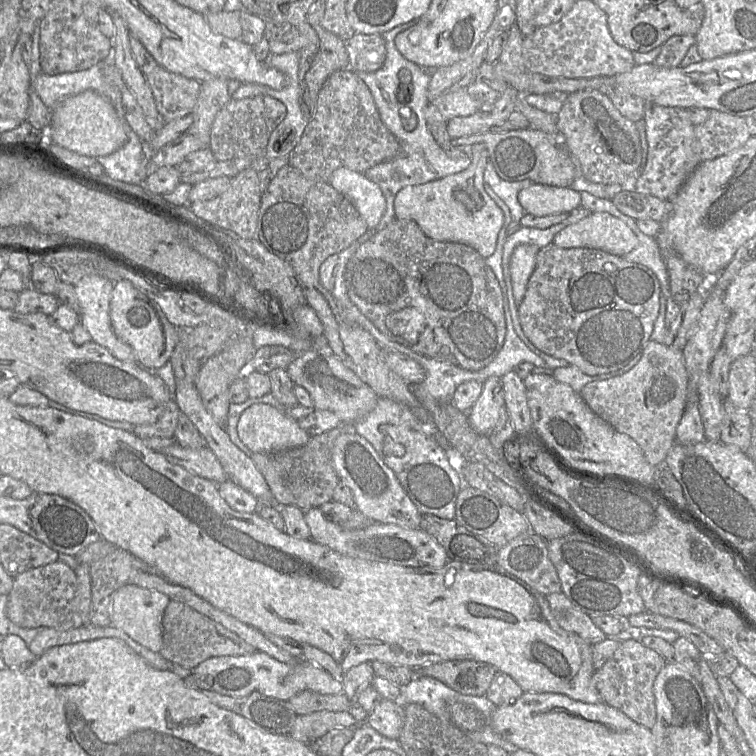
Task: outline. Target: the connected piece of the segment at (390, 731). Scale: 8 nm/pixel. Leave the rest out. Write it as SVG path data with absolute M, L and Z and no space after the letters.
M381 699L365 721L382 736L390 739L398 739L403 722L404 706L387 699Z

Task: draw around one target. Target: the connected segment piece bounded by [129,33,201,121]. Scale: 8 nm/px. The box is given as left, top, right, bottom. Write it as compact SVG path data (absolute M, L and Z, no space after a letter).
M130 33L129 45L137 66L152 90L162 118L171 121L192 112L200 93L201 82L172 73L160 66Z

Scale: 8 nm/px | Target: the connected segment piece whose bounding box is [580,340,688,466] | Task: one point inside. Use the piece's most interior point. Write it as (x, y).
(646, 402)

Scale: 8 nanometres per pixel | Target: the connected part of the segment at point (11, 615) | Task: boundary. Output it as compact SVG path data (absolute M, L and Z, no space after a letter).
M61 560L27 570L13 578L13 586L7 596L7 617L22 628L56 630L74 628L74 612L71 609L71 603L76 592L75 571Z

